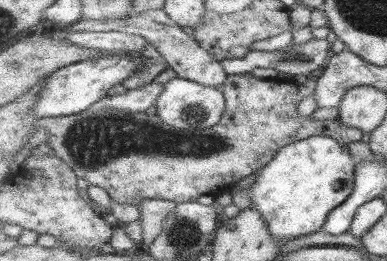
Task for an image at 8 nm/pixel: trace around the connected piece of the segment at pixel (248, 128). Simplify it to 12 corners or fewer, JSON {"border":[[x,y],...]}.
{"border":[[228,74],[209,129],[89,107],[39,119],[111,200],[196,202],[282,148],[364,132],[296,111],[291,81]]}

